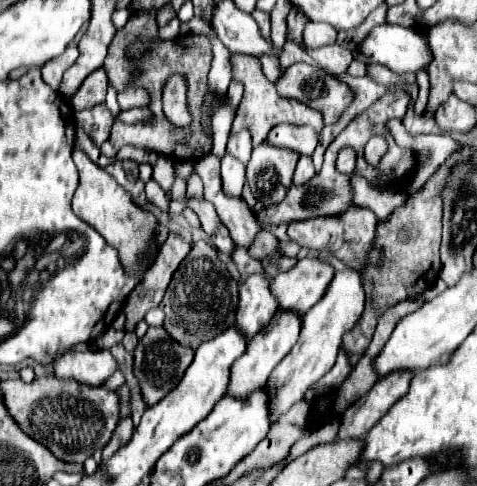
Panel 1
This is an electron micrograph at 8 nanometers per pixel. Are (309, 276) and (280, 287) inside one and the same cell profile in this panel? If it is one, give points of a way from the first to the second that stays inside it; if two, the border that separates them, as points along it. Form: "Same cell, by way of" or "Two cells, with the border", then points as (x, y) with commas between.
Same cell, by way of (296, 285)

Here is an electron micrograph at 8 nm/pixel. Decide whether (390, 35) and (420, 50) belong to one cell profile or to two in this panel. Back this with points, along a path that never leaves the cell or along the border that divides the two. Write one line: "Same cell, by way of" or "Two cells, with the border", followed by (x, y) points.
Same cell, by way of (405, 41)

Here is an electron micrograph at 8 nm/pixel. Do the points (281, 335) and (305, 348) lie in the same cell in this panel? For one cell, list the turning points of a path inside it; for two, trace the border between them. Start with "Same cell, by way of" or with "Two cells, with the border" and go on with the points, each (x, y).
Two cells, with the border (263, 389), (271, 372), (297, 343), (300, 329), (302, 329), (302, 317)

